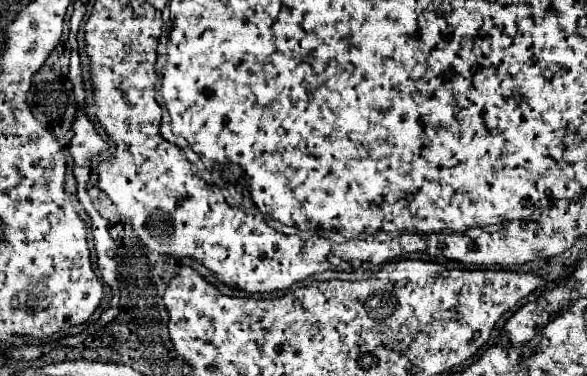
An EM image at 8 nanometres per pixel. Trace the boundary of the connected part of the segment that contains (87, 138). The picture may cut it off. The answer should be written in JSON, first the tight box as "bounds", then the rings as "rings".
{"bounds":[68,112,108,166],"rings":[[[84,112],[76,114],[72,122],[72,130],[74,130],[74,138],[68,150],[78,166],[88,166],[92,156],[98,156],[102,150],[108,148],[108,144],[98,136],[98,132],[94,130],[92,122],[86,118]]]}

